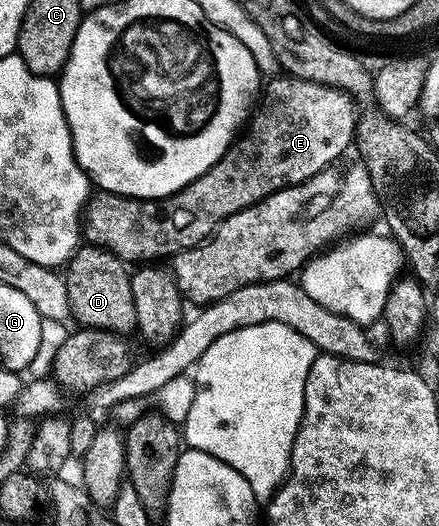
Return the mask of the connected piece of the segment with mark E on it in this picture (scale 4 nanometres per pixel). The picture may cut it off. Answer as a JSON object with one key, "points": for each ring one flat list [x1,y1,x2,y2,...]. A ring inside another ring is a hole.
{"points":[[287,74,279,75,277,78,265,85,264,95,260,100,260,107,253,113,252,119,248,124,248,131,239,139,237,142,231,144,230,149,226,152,226,156,219,164,212,166,212,170,208,170,208,174,204,174,196,182,192,182,184,190,180,190,175,196,169,196,166,200,161,201,160,208,162,208,162,214,158,217,159,208,155,203,151,201,131,200,127,197,116,195,112,192,98,192,91,197,90,203,87,205,87,210,84,214,83,223,83,237,85,241,95,248,105,248,112,254,116,254,117,257,121,258,122,261,127,264,146,264,154,262,156,258,167,258,171,259,182,252,187,252,188,249,196,248,203,241,207,240,208,237,214,233,217,228,221,226,228,218,232,218,236,214,240,214,244,210,248,210,252,206,256,206,261,200,266,199,268,196,274,196,278,192,283,192,284,189,289,188,295,184,306,184,313,176,318,176,322,172,326,171,327,168,337,165,338,159,345,154,346,151,351,150,352,145,356,140,356,133,358,131,358,117,360,112,355,105,353,97,348,95,346,92,342,92,340,89,329,88,327,85,320,85,314,81,302,81,294,79,293,76]]}

